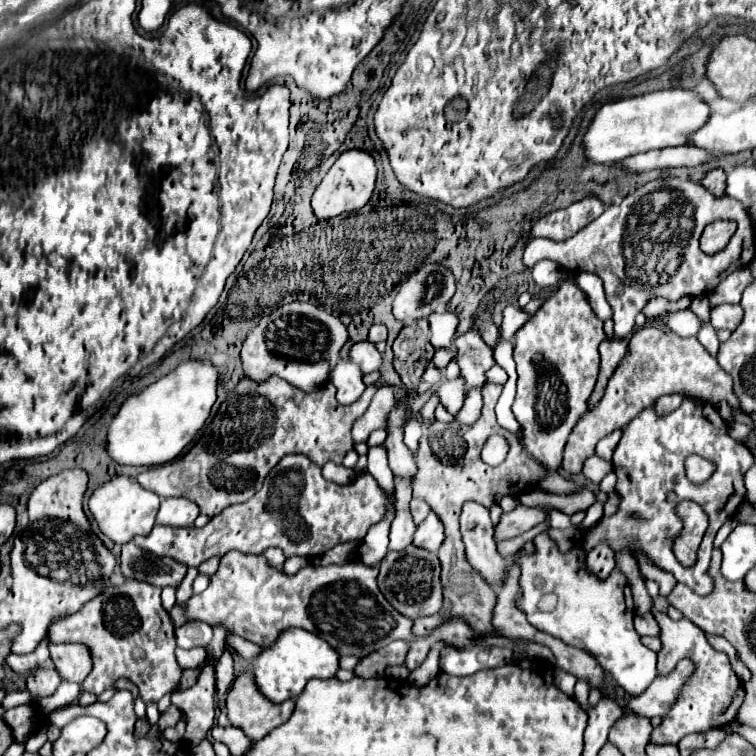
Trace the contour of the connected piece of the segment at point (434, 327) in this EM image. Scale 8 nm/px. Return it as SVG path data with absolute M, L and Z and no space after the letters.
M438 311L430 315L430 343L434 349L446 349L452 345L452 337L456 331L456 317L448 311Z

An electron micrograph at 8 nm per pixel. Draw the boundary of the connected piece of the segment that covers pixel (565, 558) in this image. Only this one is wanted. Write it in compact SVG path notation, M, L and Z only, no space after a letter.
M540 533L536 537L536 551L534 553L514 553L508 561L510 565L520 567L520 599L516 601L516 607L526 613L526 619L536 629L562 639L568 645L574 645L586 653L590 653L606 673L610 673L616 683L630 695L640 695L656 677L656 653L650 651L640 643L640 635L634 631L632 617L634 617L634 605L628 581L622 571L614 569L608 579L600 579L588 571L586 565L586 545L584 541L576 542L569 551L560 553L556 541L550 539L548 533Z

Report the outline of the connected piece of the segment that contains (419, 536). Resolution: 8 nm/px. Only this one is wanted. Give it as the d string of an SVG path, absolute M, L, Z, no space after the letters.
M430 513L418 527L416 527L416 533L414 533L414 545L416 547L422 547L422 549L428 549L432 553L438 551L438 547L442 545L444 541L444 527L440 523L440 519Z

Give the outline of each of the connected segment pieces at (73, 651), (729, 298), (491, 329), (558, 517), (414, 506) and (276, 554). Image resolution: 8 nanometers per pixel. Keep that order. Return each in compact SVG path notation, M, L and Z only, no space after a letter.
M63 643L48 645L50 659L62 679L82 683L92 671L92 655L86 645Z
M748 267L744 269L736 269L734 273L730 273L726 277L724 283L720 283L710 295L710 307L718 307L724 303L738 303L744 287L748 287L752 283L752 271Z
M476 321L474 325L476 325L476 329L480 331L480 335L482 335L482 339L486 341L486 345L492 347L492 349L496 349L496 343L498 343L498 339L500 339L498 327L496 327L492 321Z
M548 507L548 515L550 515L550 525L552 525L552 527L556 527L556 529L566 529L566 527L570 527L570 519L568 519L566 513Z
M412 499L410 501L410 513L414 517L414 523L418 525L430 513L430 505L426 501L422 501L422 499Z
M266 549L262 555L268 557L266 561L268 561L272 567L282 567L282 563L286 561L286 557L284 557L284 553L282 553L280 549Z

